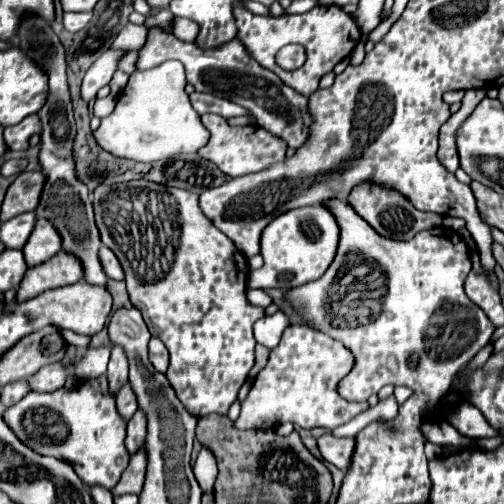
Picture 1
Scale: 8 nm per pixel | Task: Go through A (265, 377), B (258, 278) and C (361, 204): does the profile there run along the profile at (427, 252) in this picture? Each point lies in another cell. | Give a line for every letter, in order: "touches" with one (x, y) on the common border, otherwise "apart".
A: touches (351, 368)
B: touches (335, 252)
C: touches (383, 235)

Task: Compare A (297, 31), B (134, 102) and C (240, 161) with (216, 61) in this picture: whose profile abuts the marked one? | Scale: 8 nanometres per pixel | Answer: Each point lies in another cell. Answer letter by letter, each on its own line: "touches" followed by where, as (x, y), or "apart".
A: touches (269, 70)
B: touches (166, 61)
C: touches (274, 135)

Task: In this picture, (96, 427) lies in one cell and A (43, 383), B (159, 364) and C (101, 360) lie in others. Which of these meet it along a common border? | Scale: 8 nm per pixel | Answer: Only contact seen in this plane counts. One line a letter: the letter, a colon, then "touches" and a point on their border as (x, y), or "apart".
A: touches (47, 392)
B: apart
C: touches (91, 377)

